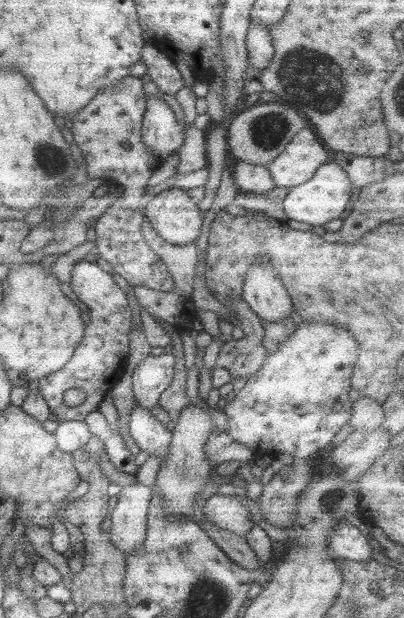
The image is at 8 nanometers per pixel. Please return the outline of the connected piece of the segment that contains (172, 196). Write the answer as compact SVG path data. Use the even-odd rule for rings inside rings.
M176 188L158 192L145 204L142 213L157 236L178 246L194 241L203 221L187 192Z

